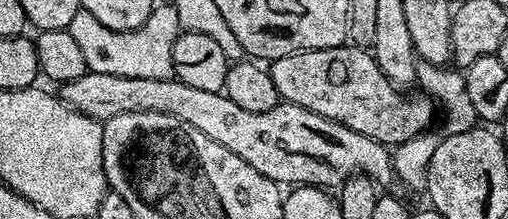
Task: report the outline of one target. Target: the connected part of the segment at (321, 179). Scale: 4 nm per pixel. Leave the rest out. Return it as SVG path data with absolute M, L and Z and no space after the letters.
M88 70L83 77L60 84L59 97L69 107L98 121L135 111L158 111L179 117L179 121L195 125L199 133L207 133L211 141L219 141L219 145L231 149L235 157L243 157L263 177L282 185L337 189L353 175L366 175L386 192L396 192L399 187L393 157L386 144L363 137L294 103L278 101L275 109L267 109L267 113L251 113L235 105L222 92L194 89L176 77L152 80Z

